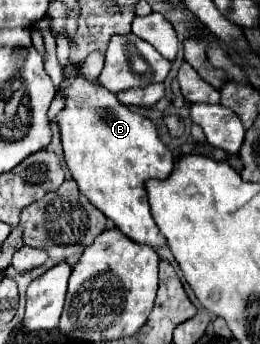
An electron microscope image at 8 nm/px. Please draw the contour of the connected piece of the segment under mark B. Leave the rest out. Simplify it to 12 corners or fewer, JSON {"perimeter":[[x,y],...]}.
{"perimeter":[[68,61],[56,115],[80,193],[166,245],[144,181],[170,175],[148,117]]}

